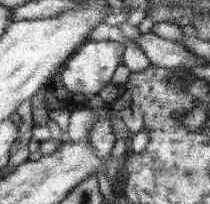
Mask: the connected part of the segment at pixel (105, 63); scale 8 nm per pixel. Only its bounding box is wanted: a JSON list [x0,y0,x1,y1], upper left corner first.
[56,40,123,98]

